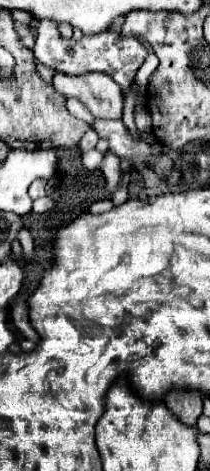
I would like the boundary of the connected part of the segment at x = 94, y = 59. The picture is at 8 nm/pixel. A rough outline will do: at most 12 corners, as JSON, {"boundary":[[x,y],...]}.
{"boundary":[[39,23],[37,61],[65,75],[107,73],[124,95],[147,57],[115,31],[63,39]]}

